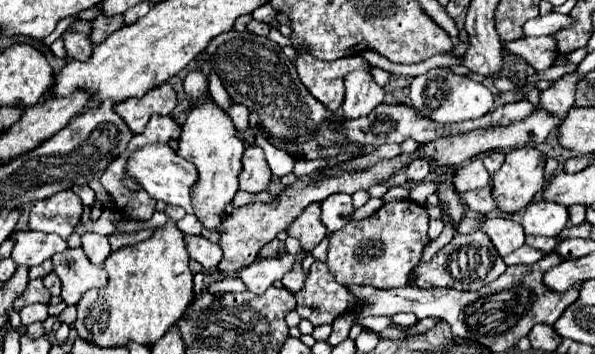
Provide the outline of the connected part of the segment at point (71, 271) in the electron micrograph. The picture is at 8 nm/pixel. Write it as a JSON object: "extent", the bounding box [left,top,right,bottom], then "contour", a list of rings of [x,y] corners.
{"extent":[51,247,107,305],"contour":[[[67,247],[63,253],[57,253],[51,259],[53,271],[63,283],[61,297],[67,305],[77,305],[77,301],[87,289],[107,285],[105,269],[101,265],[93,265],[81,247],[77,249]]]}

